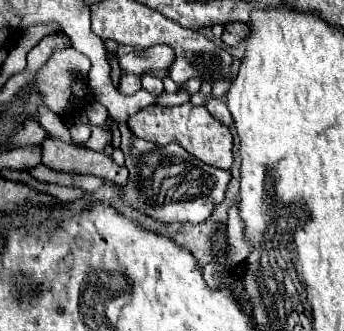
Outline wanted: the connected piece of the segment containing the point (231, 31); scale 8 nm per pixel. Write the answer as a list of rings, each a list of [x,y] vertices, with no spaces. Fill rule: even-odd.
[[[227,23],[225,25],[225,33],[223,33],[221,39],[223,39],[223,43],[227,47],[235,47],[241,41],[245,41],[249,33],[251,33],[251,29],[249,29],[247,23]]]

